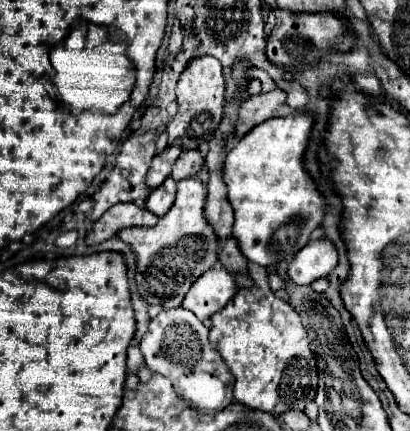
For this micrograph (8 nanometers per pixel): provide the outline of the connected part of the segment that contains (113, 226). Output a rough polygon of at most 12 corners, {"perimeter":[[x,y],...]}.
{"perimeter":[[134,203],[110,207],[86,237],[88,245],[120,229],[156,225],[158,215]]}

